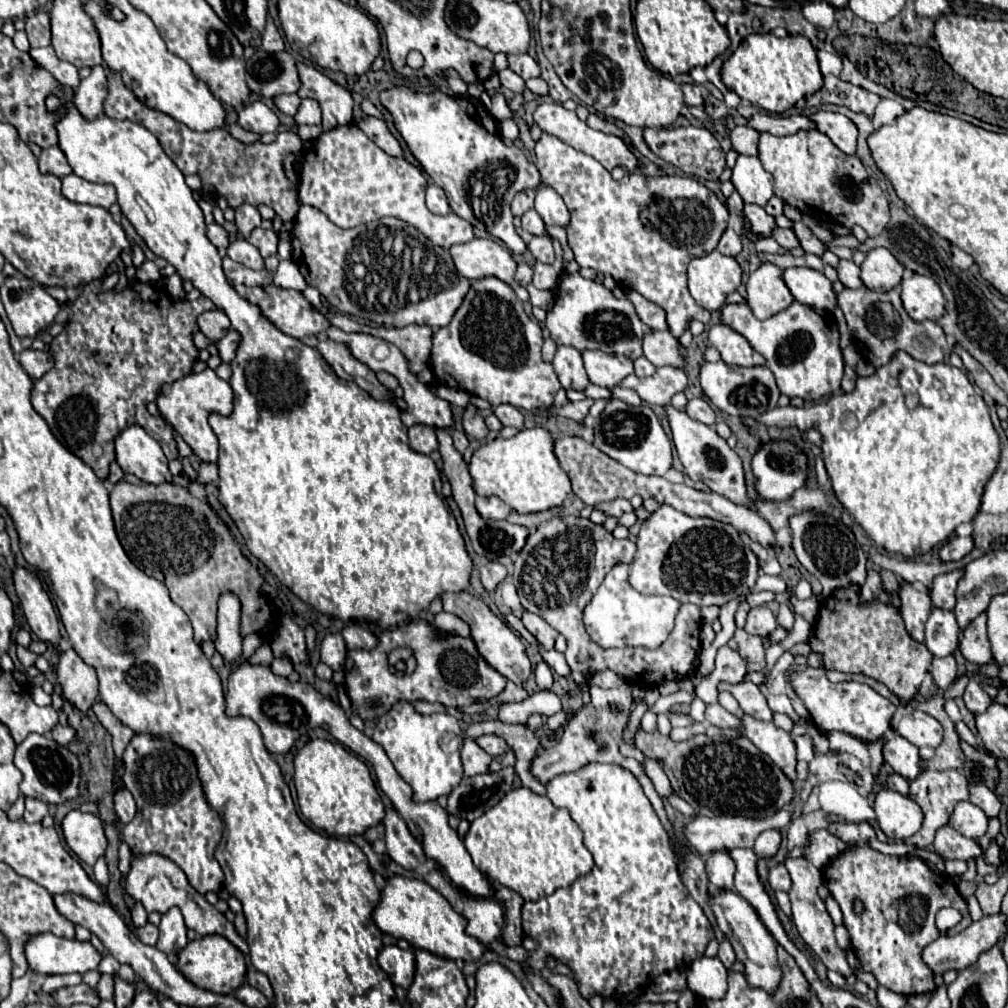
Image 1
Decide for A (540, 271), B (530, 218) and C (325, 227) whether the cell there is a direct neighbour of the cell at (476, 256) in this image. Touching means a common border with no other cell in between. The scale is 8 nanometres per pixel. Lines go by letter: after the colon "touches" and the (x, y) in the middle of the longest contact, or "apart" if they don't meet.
A: apart
B: apart
C: touches (457, 268)

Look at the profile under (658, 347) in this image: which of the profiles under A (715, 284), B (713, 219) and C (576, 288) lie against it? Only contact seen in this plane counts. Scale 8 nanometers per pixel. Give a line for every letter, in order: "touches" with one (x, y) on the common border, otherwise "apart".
A: apart
B: touches (672, 334)
C: touches (641, 341)

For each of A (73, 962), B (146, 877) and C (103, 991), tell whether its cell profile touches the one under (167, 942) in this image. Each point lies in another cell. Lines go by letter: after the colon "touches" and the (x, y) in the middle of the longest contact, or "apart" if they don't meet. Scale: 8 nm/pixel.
A: apart
B: touches (180, 912)
C: apart

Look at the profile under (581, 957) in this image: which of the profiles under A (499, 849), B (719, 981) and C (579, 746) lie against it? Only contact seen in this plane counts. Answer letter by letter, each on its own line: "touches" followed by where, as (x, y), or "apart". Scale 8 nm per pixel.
A: touches (583, 845)
B: touches (693, 961)
C: touches (635, 777)

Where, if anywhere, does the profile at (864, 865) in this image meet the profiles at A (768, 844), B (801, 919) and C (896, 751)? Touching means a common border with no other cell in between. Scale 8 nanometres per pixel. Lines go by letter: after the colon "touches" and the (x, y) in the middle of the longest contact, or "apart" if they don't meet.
A: apart
B: touches (821, 875)
C: apart

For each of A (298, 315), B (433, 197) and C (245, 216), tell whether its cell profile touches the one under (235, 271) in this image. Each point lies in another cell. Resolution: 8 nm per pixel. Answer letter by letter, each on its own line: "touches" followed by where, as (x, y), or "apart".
A: touches (253, 286)
B: apart
C: apart

